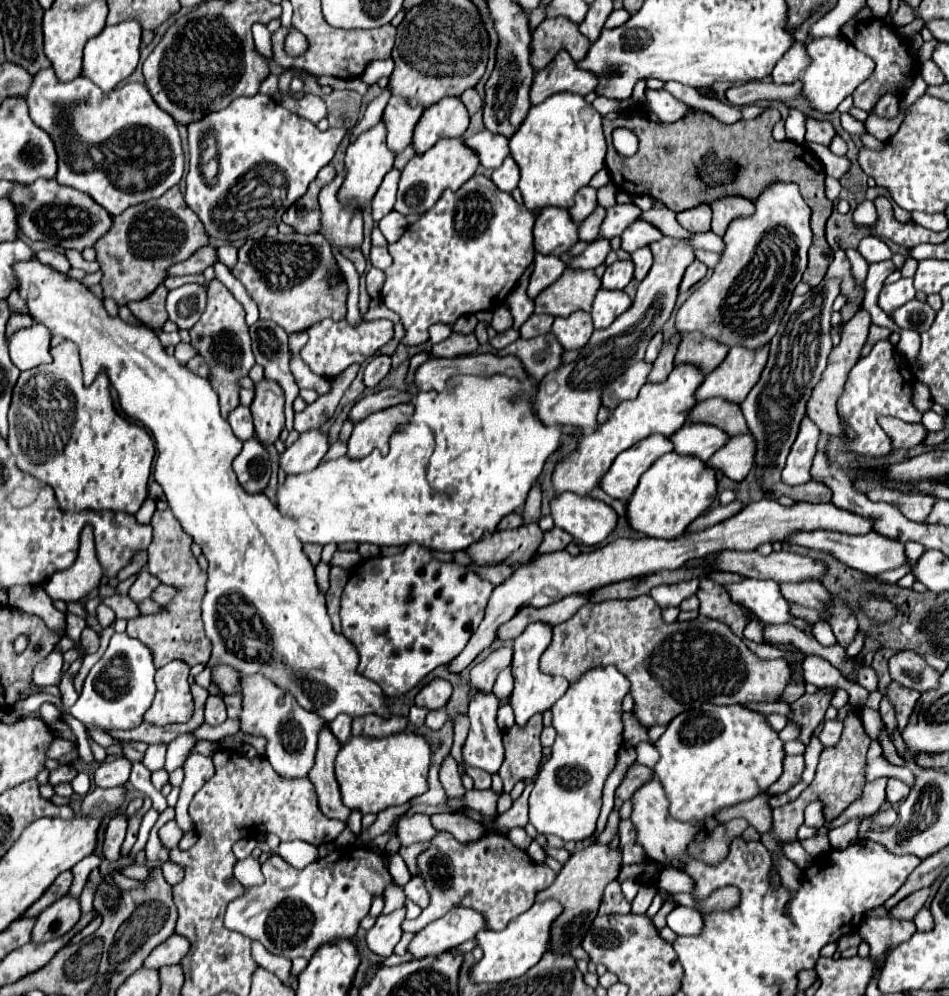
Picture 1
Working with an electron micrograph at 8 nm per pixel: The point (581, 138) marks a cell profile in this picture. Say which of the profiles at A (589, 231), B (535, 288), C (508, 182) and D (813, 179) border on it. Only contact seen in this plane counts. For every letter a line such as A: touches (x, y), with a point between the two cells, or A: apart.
A: apart
B: apart
C: touches (516, 167)
D: touches (605, 140)

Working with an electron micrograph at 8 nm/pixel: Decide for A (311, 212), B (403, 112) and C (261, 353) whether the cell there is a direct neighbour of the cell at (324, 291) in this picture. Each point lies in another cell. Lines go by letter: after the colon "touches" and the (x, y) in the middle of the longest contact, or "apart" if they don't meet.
A: touches (305, 235)
B: apart
C: touches (275, 324)

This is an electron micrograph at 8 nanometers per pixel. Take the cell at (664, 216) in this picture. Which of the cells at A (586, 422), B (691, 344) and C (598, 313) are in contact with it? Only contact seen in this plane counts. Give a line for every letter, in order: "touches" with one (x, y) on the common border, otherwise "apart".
A: touches (676, 238)
B: apart
C: apart

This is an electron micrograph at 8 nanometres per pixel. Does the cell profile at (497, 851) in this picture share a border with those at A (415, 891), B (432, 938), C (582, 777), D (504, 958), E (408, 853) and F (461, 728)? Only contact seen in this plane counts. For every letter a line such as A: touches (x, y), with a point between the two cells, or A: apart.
A: touches (426, 889)
B: touches (450, 911)
C: apart
D: touches (511, 919)
E: touches (419, 855)
F: apart

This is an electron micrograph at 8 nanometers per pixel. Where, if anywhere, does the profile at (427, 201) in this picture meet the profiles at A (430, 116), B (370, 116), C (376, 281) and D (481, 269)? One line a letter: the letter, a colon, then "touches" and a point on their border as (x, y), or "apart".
A: touches (437, 142)
B: apart
C: apart
D: touches (451, 190)

